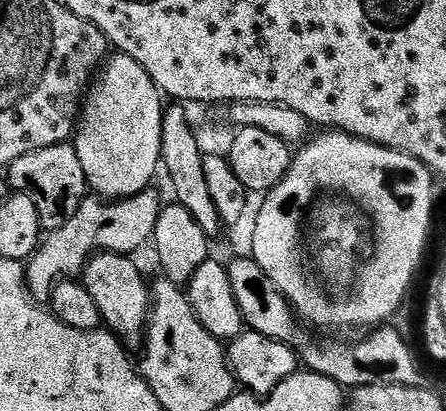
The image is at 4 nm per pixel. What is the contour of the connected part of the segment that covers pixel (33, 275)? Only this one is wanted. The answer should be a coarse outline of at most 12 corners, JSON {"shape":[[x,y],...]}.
{"shape":[[154,190],[83,200],[25,265],[26,286],[49,301],[99,250],[134,254],[154,239]]}

